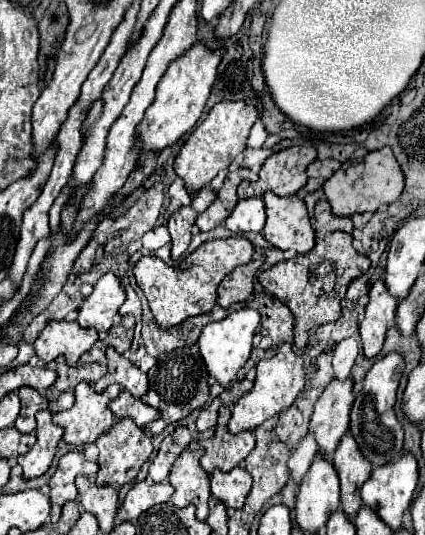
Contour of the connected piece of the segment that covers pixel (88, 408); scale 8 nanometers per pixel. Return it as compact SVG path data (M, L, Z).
M82 382L76 386L76 402L70 410L54 414L54 424L64 428L64 440L72 446L84 446L94 442L100 434L108 432L114 424L114 414L108 408L108 402L120 394L120 386L112 384L104 392L96 392L92 384Z

